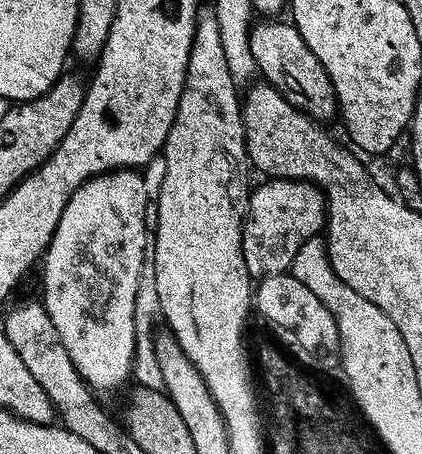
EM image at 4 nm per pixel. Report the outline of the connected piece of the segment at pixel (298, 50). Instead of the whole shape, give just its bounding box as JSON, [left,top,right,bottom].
[250,18,339,122]

